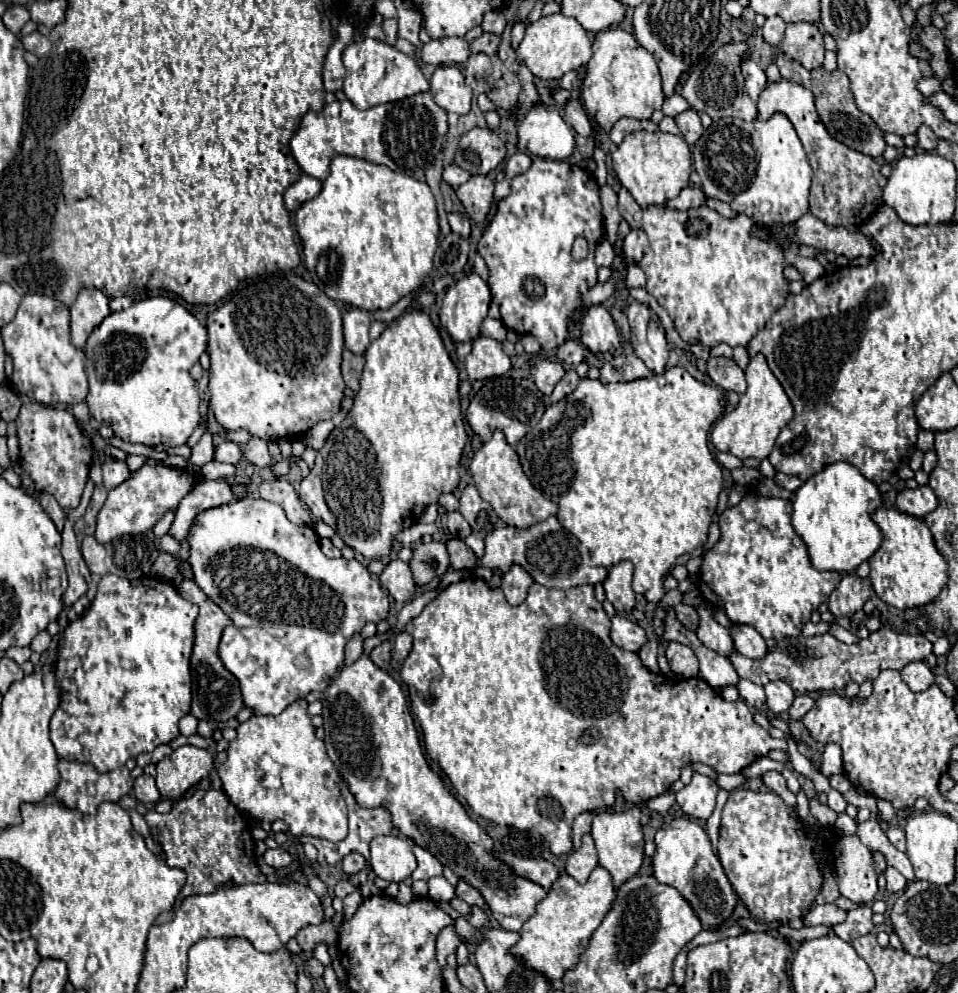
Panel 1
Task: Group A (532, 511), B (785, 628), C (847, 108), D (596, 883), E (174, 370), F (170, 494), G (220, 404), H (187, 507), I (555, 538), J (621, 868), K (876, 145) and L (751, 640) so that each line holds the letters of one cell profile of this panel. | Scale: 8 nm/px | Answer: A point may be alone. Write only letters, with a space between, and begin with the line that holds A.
A
B
C K
D
E
F
G
H
I
J
L

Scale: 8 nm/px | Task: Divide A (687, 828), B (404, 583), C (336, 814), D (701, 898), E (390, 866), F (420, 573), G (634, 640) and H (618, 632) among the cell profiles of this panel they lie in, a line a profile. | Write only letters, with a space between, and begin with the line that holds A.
A D
B
C
E
F
G H

